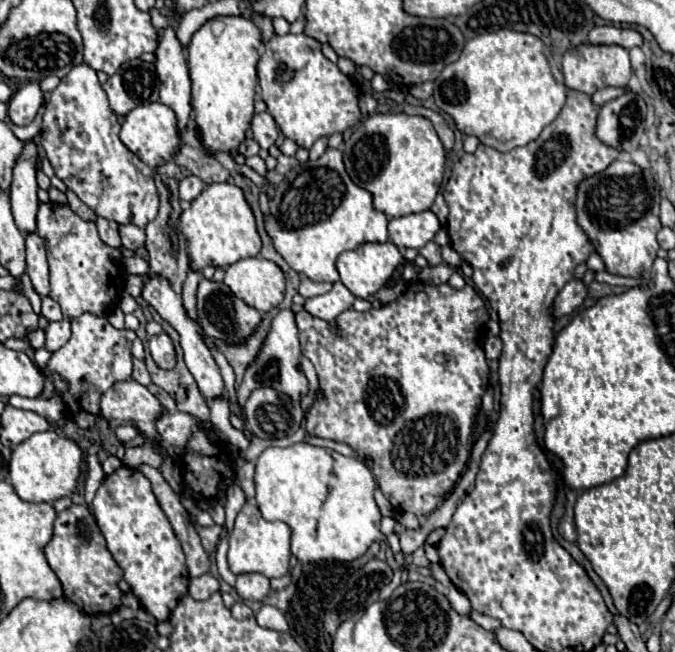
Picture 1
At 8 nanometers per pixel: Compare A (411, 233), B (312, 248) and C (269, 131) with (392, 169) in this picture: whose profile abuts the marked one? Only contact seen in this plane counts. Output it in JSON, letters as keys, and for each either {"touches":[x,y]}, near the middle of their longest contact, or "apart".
{"A":{"touches":[409,213]},"B":{"touches":[361,187]},"C":"apart"}

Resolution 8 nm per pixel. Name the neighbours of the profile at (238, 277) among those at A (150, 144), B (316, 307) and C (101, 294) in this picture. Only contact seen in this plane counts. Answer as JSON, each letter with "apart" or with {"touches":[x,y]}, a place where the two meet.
{"A":"apart","B":"apart","C":"apart"}

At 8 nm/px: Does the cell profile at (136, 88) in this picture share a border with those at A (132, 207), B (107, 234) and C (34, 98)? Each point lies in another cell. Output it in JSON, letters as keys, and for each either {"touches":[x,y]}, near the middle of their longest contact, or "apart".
{"A":{"touches":[108,102]},"B":"apart","C":"apart"}

